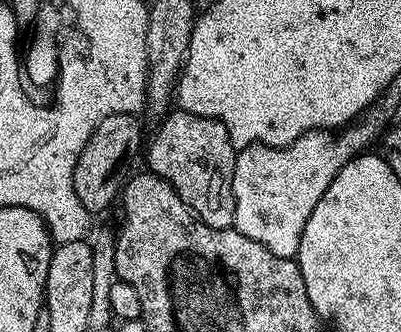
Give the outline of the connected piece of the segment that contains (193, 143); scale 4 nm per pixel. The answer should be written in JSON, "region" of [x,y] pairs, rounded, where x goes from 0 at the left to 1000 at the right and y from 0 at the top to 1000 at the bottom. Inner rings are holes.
{"region":[[[426,334],[394,377],[397,392],[379,413],[374,404],[362,437],[364,506],[431,560],[459,611],[521,684],[579,687],[586,672],[581,503],[591,452],[571,419],[561,370],[501,346]]]}

